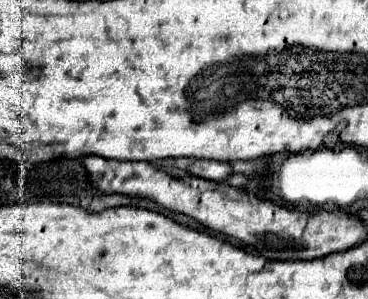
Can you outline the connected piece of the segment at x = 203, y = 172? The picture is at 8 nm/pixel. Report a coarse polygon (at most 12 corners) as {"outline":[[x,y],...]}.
{"outline":[[194,161],[186,171],[200,179],[224,181],[230,165]]}

